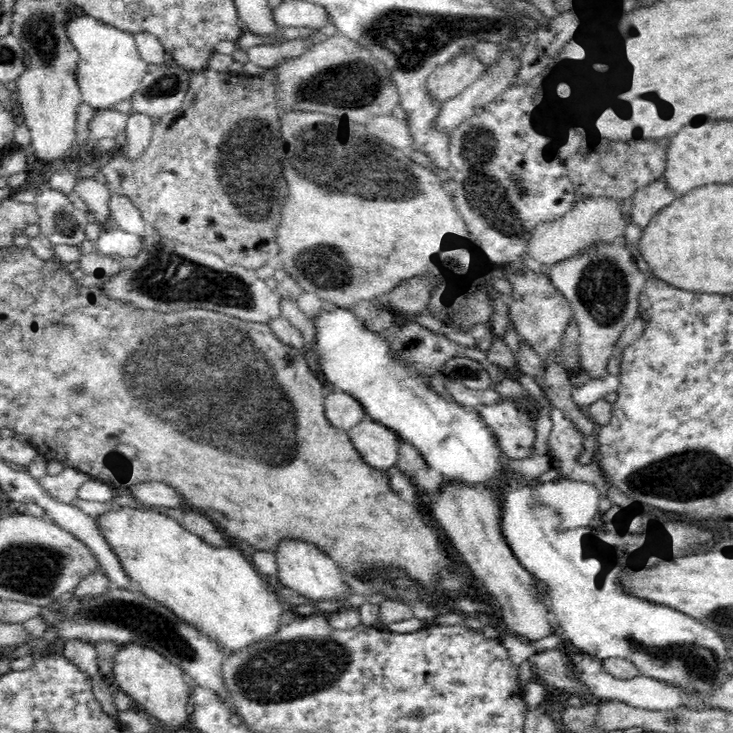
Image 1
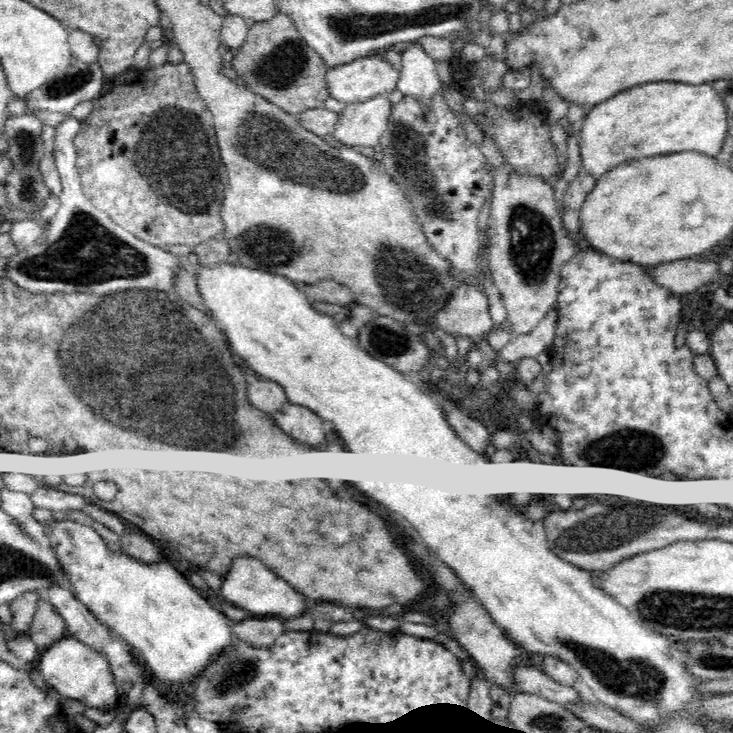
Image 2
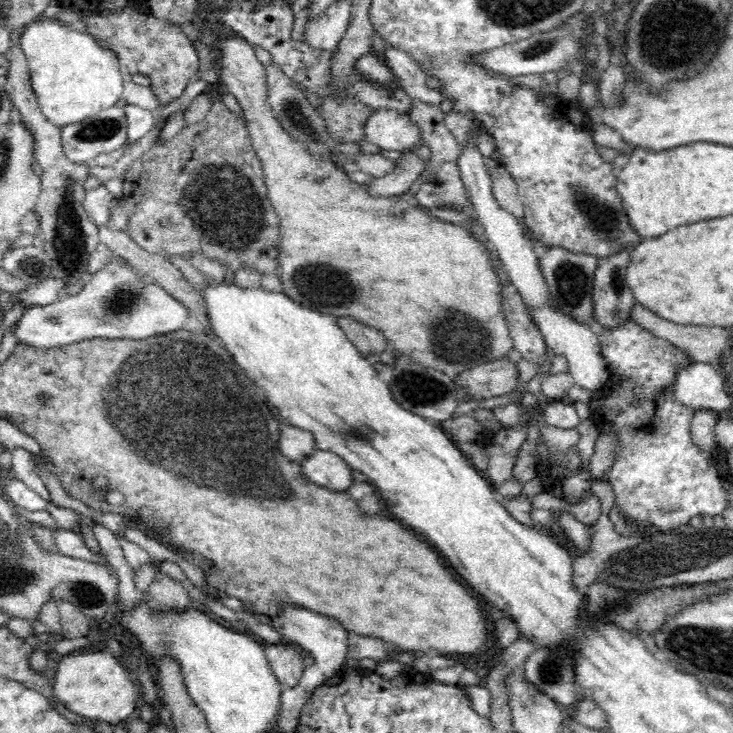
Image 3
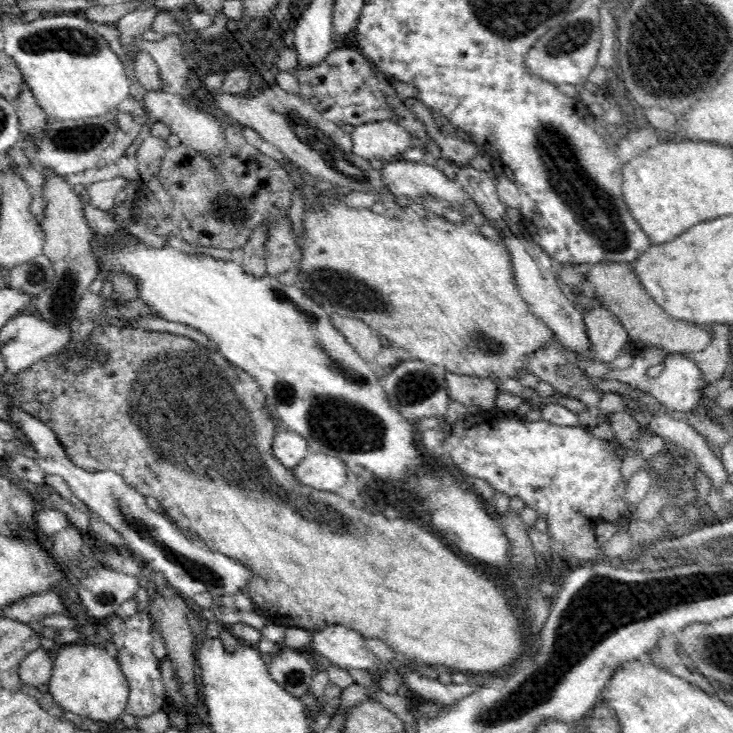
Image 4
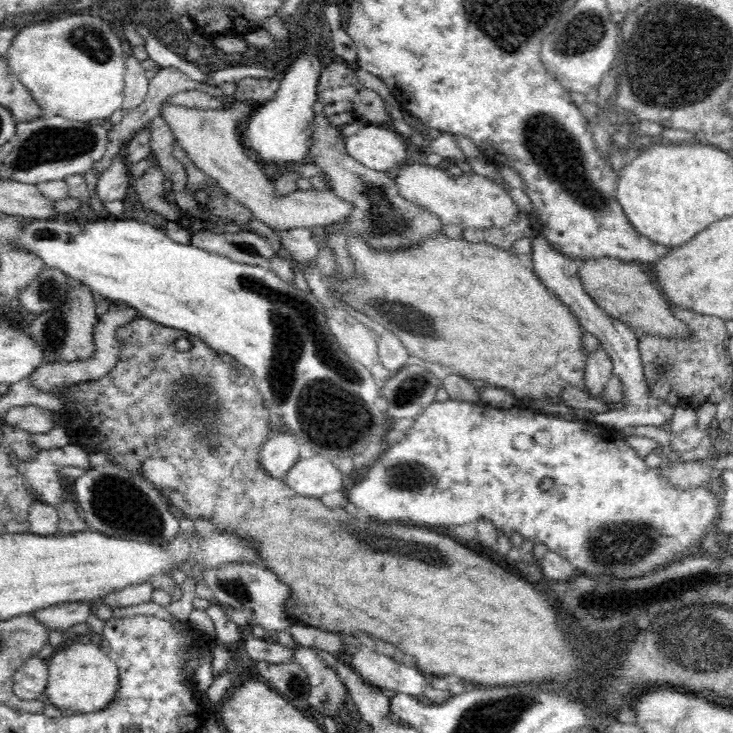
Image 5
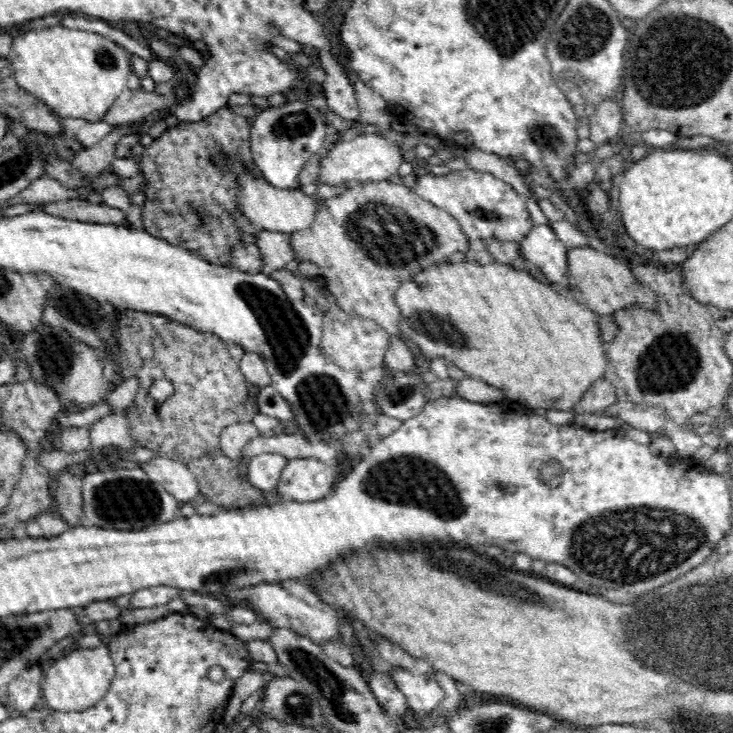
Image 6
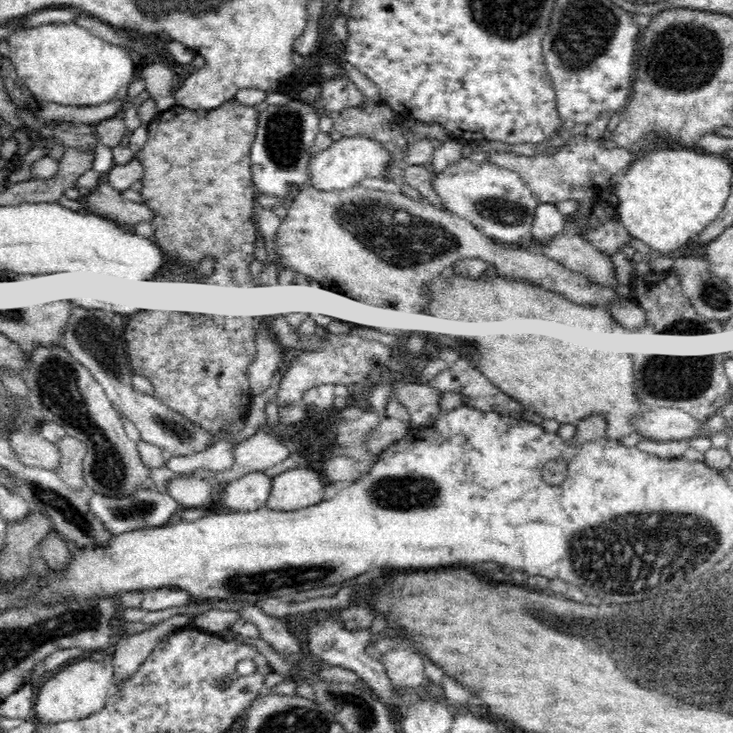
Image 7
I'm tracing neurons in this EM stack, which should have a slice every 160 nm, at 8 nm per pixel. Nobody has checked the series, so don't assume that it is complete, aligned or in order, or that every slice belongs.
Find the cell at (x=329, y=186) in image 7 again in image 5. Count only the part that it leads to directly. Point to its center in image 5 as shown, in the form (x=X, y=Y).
(x=383, y=148)

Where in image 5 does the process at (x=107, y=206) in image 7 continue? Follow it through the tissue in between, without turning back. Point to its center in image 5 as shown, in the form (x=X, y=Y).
(x=9, y=198)

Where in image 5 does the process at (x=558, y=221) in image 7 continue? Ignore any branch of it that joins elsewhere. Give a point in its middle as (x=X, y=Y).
(x=558, y=271)

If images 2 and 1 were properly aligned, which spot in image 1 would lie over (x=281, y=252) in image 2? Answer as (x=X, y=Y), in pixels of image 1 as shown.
(x=354, y=269)

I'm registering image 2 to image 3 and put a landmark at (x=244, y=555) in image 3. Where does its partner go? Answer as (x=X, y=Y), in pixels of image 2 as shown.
(x=216, y=532)

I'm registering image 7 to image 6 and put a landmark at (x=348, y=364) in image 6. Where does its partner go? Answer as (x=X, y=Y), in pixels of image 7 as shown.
(x=348, y=372)

